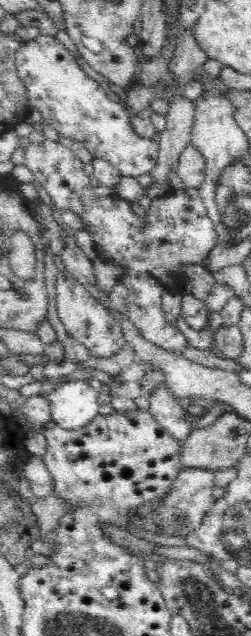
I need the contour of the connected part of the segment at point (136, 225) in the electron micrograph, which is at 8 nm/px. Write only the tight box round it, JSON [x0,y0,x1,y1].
[24,140,215,355]

